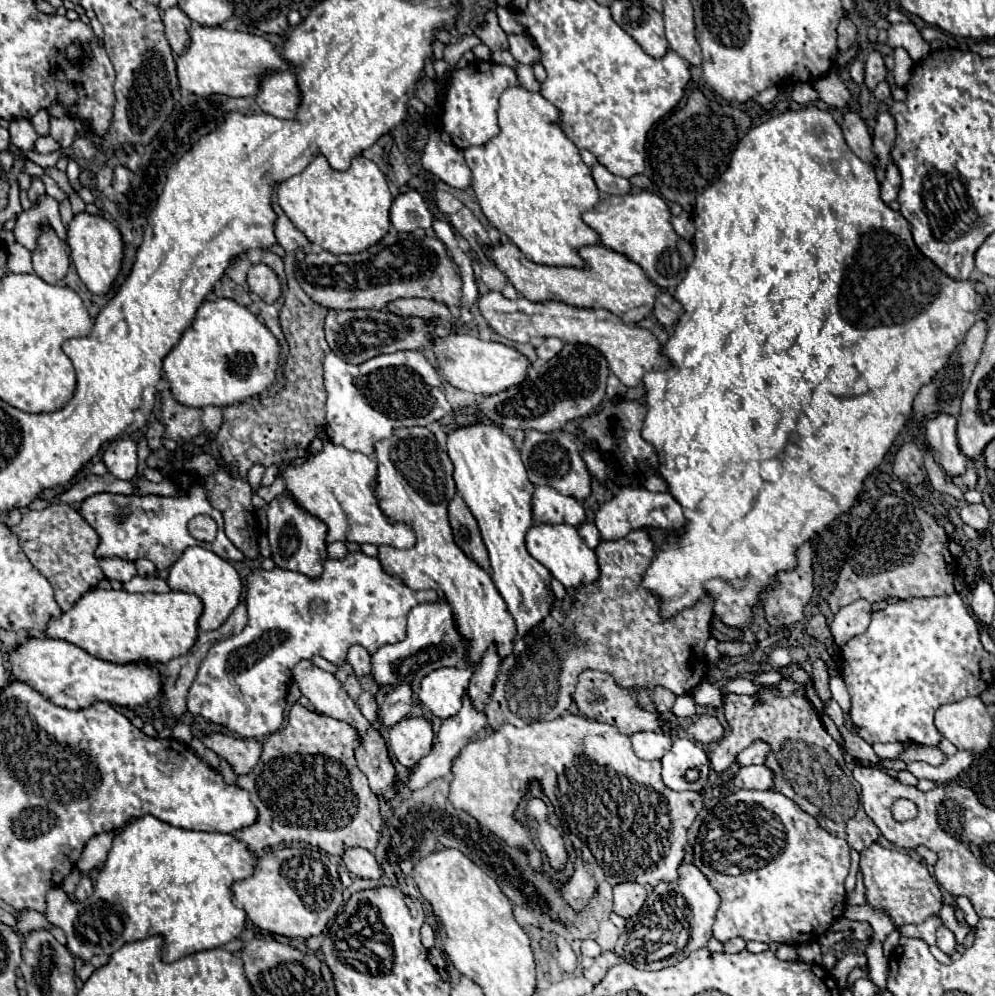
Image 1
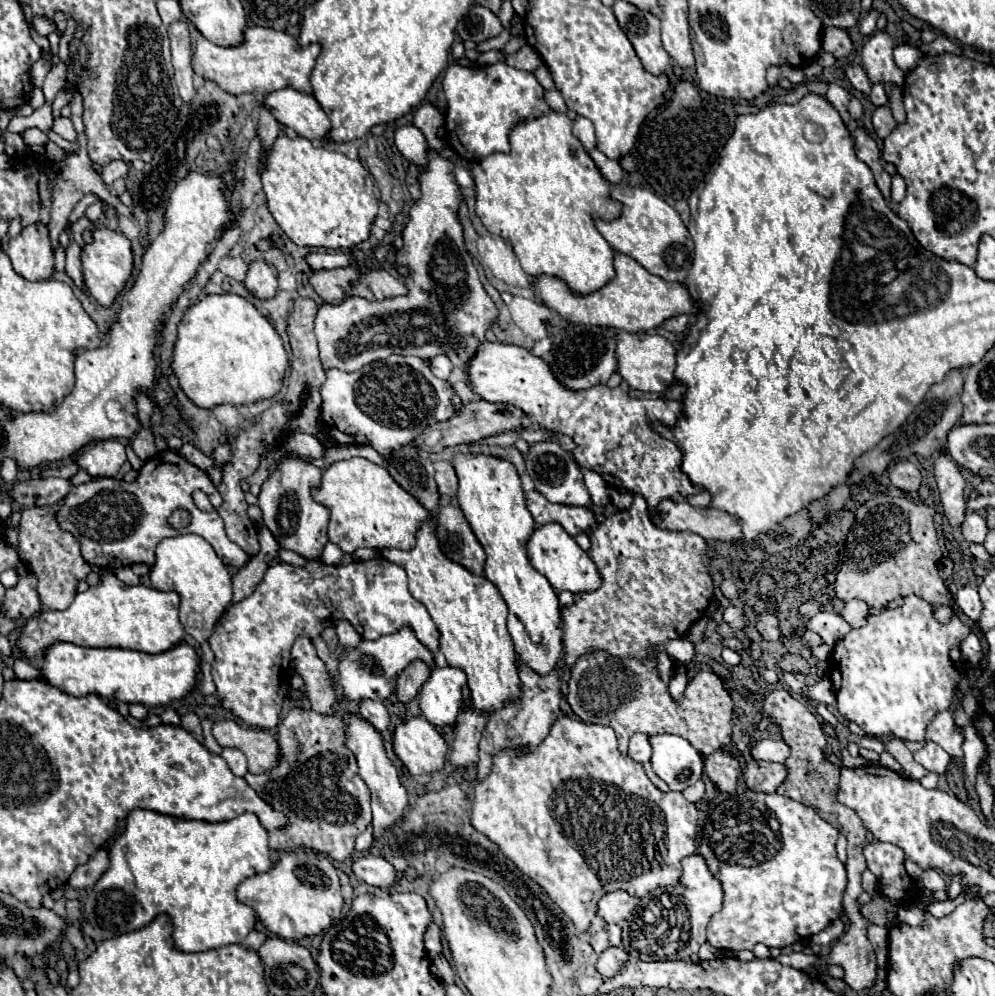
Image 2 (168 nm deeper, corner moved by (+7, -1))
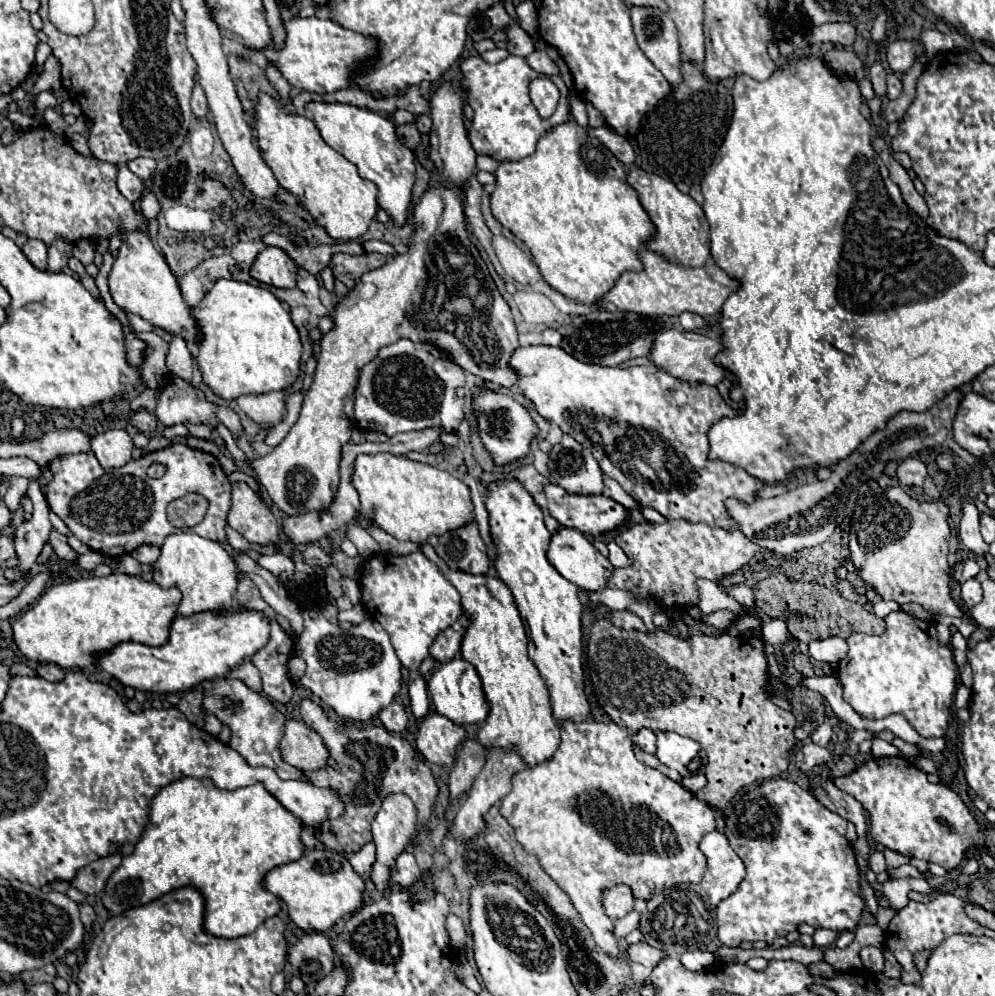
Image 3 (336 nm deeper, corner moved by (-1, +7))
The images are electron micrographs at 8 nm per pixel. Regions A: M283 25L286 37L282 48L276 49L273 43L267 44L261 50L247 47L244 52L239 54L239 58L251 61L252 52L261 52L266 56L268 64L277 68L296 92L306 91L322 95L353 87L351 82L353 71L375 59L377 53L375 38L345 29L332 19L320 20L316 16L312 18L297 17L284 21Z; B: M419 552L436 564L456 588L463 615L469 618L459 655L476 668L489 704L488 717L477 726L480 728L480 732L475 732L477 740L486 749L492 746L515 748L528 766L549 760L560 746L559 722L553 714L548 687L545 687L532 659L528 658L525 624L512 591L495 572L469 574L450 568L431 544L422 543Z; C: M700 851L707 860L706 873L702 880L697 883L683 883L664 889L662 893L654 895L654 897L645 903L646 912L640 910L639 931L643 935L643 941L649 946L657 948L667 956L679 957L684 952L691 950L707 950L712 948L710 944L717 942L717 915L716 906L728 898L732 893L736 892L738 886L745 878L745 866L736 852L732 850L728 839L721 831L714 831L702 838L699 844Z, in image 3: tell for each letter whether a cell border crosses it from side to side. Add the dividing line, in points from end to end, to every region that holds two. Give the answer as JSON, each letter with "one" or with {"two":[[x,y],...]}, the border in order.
{"A":"one","B":"one","C":"one"}

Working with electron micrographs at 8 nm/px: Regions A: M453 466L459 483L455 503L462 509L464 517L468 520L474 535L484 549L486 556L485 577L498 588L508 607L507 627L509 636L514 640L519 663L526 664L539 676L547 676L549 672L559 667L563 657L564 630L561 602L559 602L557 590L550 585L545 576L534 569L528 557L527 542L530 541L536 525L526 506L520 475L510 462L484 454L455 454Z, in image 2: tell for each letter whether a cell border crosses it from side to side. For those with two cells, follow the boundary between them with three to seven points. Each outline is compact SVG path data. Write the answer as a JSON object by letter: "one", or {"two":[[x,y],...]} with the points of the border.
{"A":"one"}

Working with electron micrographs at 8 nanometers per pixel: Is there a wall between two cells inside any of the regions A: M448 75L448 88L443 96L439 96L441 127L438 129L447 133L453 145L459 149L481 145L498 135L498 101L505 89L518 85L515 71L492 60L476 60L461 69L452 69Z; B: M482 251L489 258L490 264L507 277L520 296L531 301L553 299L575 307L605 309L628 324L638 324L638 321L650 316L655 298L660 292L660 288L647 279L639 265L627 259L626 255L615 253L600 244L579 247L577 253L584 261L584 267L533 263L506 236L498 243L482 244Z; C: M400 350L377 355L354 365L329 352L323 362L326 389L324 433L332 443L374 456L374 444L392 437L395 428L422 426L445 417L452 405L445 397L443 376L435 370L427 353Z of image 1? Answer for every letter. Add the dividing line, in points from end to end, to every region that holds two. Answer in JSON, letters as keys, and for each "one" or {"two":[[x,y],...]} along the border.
{"A":"one","B":"one","C":"one"}

